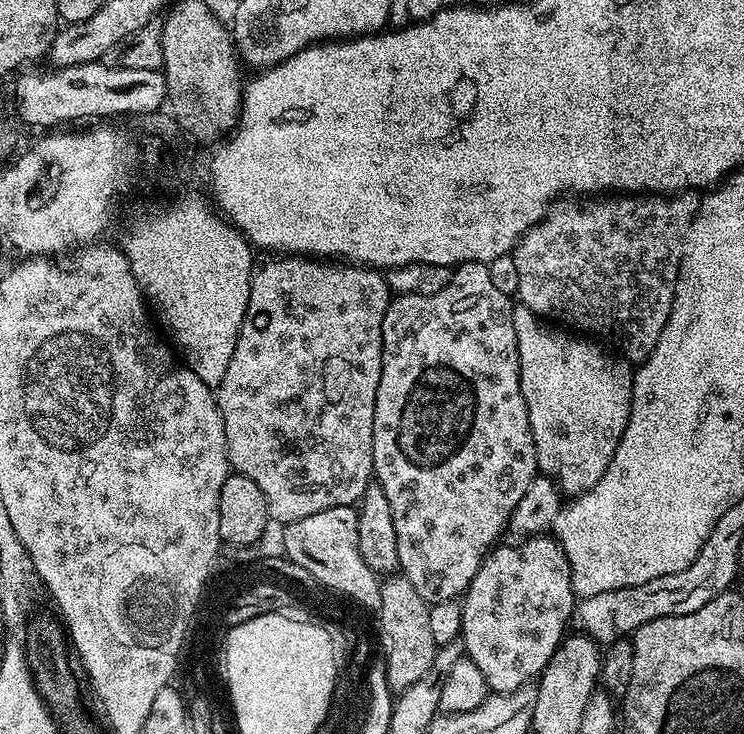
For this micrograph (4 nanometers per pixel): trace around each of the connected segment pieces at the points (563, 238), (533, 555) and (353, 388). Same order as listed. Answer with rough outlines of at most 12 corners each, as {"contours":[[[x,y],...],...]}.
{"contours":[[[701,193],[561,198],[510,253],[535,316],[650,358]],[[559,540],[489,551],[460,634],[493,693],[539,677],[578,603]],[[253,271],[214,395],[280,526],[373,481],[388,284]]]}

